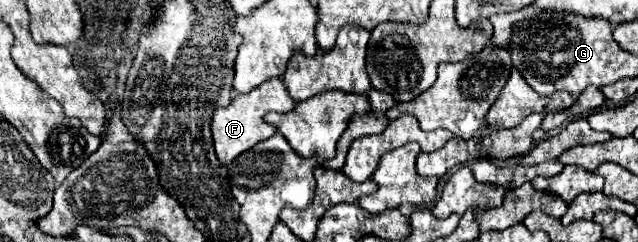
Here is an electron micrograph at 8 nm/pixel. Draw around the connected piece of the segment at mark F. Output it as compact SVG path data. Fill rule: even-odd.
M272 79L272 81L266 81L264 85L252 89L252 93L248 95L238 95L228 107L222 107L222 109L216 109L214 117L212 117L212 123L210 123L210 131L212 131L212 141L214 141L214 151L216 151L216 157L222 165L230 165L240 153L248 151L252 145L268 139L270 135L276 133L276 129L272 125L268 125L264 121L264 115L268 111L278 111L278 113L288 113L294 109L294 101L292 97L288 97L288 91L284 89L284 83L282 79Z

